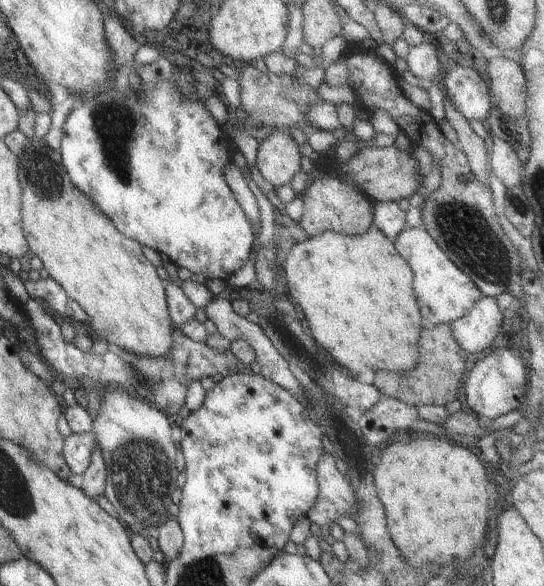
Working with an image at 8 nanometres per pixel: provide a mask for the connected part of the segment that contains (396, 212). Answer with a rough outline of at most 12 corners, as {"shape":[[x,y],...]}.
{"shape":[[399,201],[375,202],[373,227],[393,240],[407,227]]}

